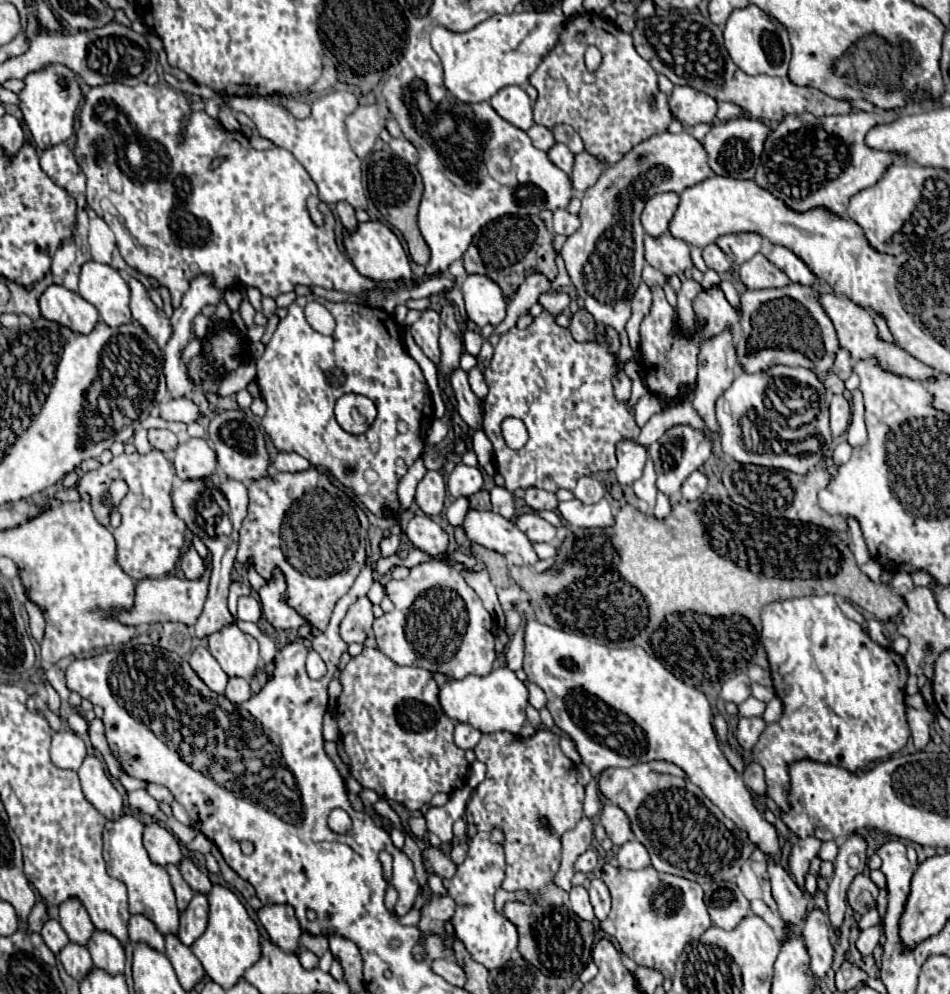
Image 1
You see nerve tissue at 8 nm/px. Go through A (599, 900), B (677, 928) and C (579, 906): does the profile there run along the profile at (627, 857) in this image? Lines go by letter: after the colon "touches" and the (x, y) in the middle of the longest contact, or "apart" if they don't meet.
A: apart
B: touches (634, 869)
C: apart

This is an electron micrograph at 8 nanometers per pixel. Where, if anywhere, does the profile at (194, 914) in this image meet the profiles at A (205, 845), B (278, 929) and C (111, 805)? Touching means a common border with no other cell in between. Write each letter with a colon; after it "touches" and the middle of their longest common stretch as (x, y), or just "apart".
A: apart
B: apart
C: apart

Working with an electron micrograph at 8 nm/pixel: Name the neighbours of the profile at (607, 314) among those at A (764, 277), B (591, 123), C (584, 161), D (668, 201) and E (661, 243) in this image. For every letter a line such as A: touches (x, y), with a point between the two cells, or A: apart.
A: apart
B: touches (637, 144)
C: touches (595, 182)
D: touches (644, 206)
E: touches (643, 249)

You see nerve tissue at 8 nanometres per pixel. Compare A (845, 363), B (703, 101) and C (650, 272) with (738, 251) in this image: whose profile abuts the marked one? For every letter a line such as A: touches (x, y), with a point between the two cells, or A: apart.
A: apart
B: apart
C: apart

